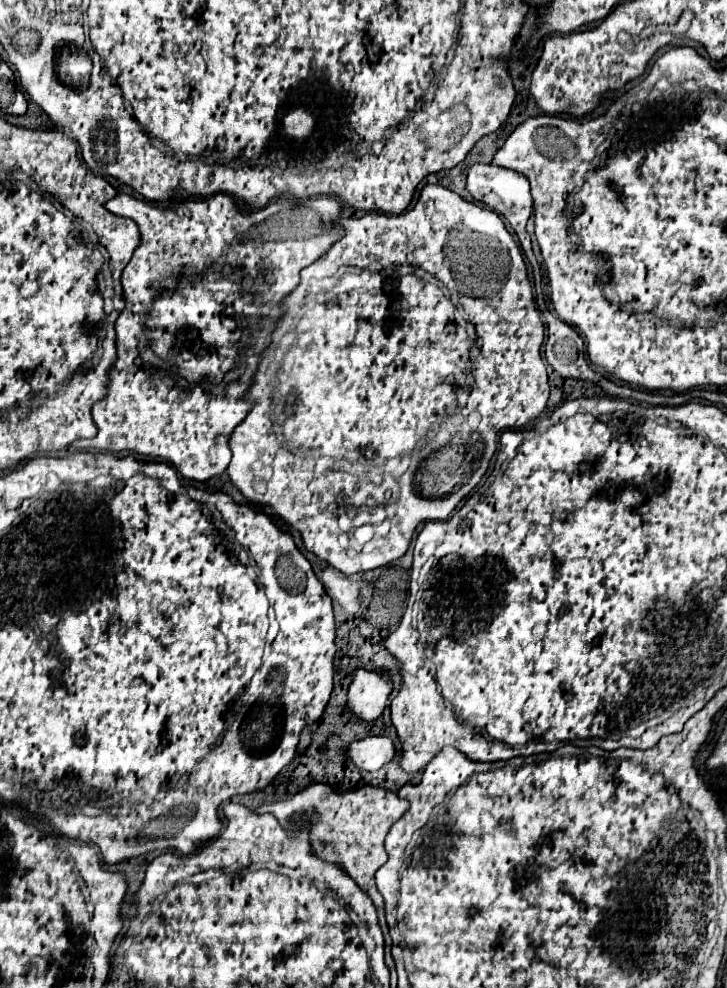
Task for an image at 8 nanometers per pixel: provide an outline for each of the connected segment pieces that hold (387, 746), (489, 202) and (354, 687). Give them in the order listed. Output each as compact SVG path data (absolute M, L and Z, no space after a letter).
M370 736L352 742L346 754L358 768L366 772L376 772L396 756L396 748L388 736Z
M474 164L468 170L466 190L472 194L474 200L484 202L490 210L504 216L506 222L512 226L518 240L520 240L520 244L522 244L522 248L524 248L524 254L526 254L526 258L528 258L528 262L530 262L530 266L534 270L534 282L536 282L536 288L538 288L540 286L540 266L538 266L538 262L534 258L530 238L528 238L528 232L526 232L528 218L532 216L532 196L530 196L530 184L524 178L524 174L520 174L516 170L510 170L510 168L494 166L494 164Z
M358 666L348 688L346 708L360 720L374 722L382 716L392 688L392 678L384 668Z

